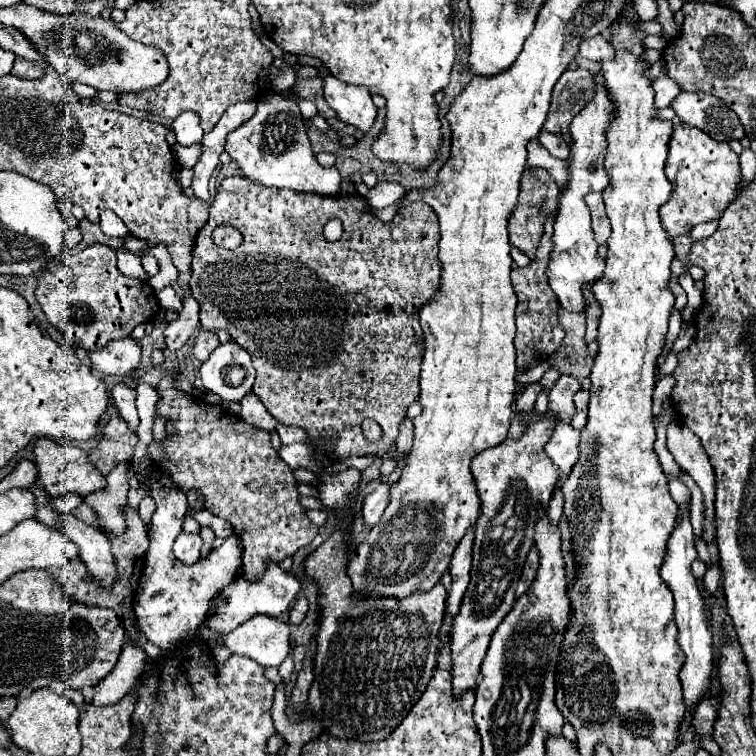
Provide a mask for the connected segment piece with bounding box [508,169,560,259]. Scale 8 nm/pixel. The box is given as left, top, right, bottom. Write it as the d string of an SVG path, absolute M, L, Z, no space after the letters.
M530 169L522 175L522 185L520 185L520 197L518 197L518 205L512 213L510 219L510 243L516 245L522 253L526 253L530 259L536 257L536 249L540 245L542 233L544 233L544 219L548 217L548 213L552 213L558 205L558 187L552 181L552 177L548 175L546 169Z

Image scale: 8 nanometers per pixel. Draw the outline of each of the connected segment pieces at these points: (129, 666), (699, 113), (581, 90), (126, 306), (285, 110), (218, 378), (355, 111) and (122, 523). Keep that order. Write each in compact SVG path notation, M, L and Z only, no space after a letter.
M126 637L124 649L120 653L116 667L96 685L94 703L96 705L116 703L120 699L120 695L124 695L124 691L128 691L128 687L134 687L138 675L144 669L144 659L146 659L144 649Z
M680 93L672 107L686 125L702 129L716 141L728 143L744 137L744 127L738 115L710 93Z
M568 69L552 91L552 103L544 131L554 135L564 135L570 131L570 123L580 113L596 93L594 77L586 69Z
M90 245L84 251L70 255L56 267L38 273L36 301L40 303L46 319L68 339L68 343L72 347L82 347L86 351L98 351L106 347L106 343L112 339L128 337L136 325L154 319L160 311L152 287L142 279L122 275L120 269L116 267L116 251L106 245Z
M266 93L258 99L256 115L228 133L224 151L238 163L250 181L266 187L286 188L304 193L336 195L342 177L336 167L320 167L306 135L306 121L296 103L282 99L276 93Z
M234 341L220 343L200 365L204 389L220 395L224 401L240 401L252 391L254 367L250 355Z
M332 75L324 77L324 99L330 109L336 111L336 117L346 125L356 127L362 133L368 133L376 121L376 105L366 87L348 85Z
M130 461L118 463L112 473L106 477L106 487L100 491L90 493L84 503L92 505L98 511L100 525L114 537L122 535L126 531L126 519L120 511L120 507L126 503L126 493L128 493L128 481L134 475L134 467Z

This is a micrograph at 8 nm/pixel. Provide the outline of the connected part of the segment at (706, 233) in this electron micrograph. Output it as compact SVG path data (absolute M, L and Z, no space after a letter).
M708 221L708 223L704 223L704 225L696 225L696 227L690 231L690 237L692 237L694 241L700 241L700 239L708 239L714 231L716 231L716 223Z

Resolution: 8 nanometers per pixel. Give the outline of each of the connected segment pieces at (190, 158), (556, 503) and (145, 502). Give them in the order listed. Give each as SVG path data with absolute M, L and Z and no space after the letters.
M199 142L186 147L186 145L174 143L174 145L172 145L172 153L174 153L176 161L178 161L182 167L194 167L202 153L202 144Z
M558 481L556 493L554 493L554 497L550 499L550 503L548 503L548 515L550 515L550 519L552 519L554 523L558 523L558 521L560 521L560 517L562 517L562 507L564 507L564 497L562 497L562 481Z
M146 495L142 501L140 501L140 505L138 505L138 511L140 511L140 517L144 519L144 523L148 525L150 523L150 519L152 519L152 513L154 513L154 499L150 497L150 495Z

